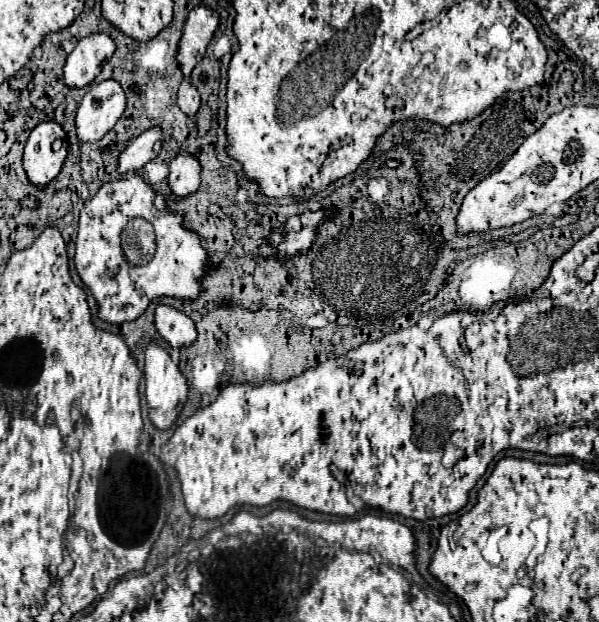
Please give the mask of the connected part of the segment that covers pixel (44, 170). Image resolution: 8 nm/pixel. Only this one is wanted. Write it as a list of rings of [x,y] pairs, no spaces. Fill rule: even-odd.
[[[42,122],[38,124],[26,142],[24,148],[24,170],[32,184],[46,186],[54,180],[68,156],[68,138],[66,130],[58,122]],[[56,140],[64,140],[60,150],[52,150]]]

